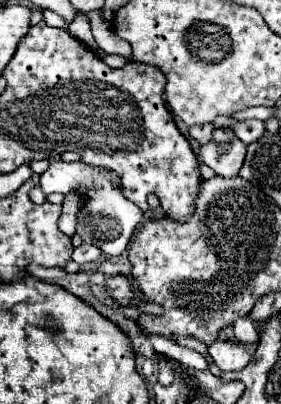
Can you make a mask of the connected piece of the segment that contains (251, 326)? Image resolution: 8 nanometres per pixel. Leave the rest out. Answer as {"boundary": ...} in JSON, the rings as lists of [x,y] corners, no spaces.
{"boundary":[[[241,317],[241,319],[233,321],[231,329],[233,329],[233,335],[243,343],[253,343],[259,339],[257,331],[255,331],[255,323],[249,317]]]}

